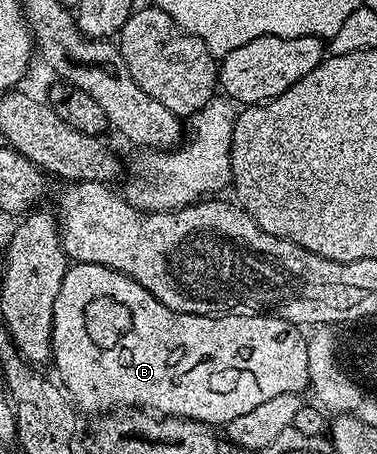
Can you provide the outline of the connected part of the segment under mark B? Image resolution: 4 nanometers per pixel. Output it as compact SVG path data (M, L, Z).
M73 263L68 268L63 277L63 285L59 285L59 297L55 297L55 313L53 314L53 357L52 362L57 363L56 378L63 384L64 390L75 400L76 406L82 412L85 411L101 411L97 413L113 413L122 407L125 409L132 408L134 405L145 405L141 403L153 403L152 410L160 413L165 417L176 417L179 419L194 419L200 423L207 423L210 425L228 425L231 421L235 421L235 417L241 416L243 413L248 413L250 409L255 409L259 405L263 405L263 401L271 401L271 397L279 397L279 393L291 393L296 395L304 392L310 386L308 377L308 359L307 359L307 345L305 344L305 336L300 326L288 323L282 319L277 318L276 315L192 315L191 313L179 313L164 307L154 295L147 289L143 289L143 285L139 285L134 279L129 276L121 274L119 271L113 271L109 267L103 265L95 265L94 263Z

